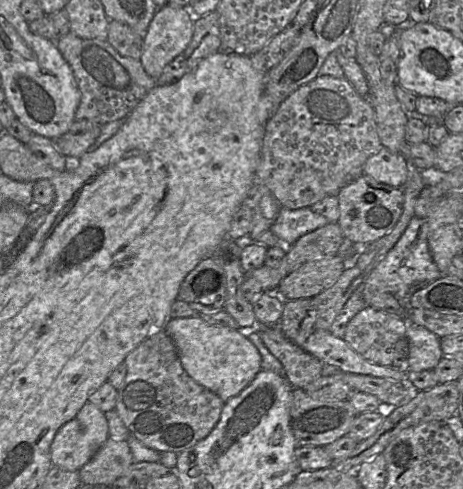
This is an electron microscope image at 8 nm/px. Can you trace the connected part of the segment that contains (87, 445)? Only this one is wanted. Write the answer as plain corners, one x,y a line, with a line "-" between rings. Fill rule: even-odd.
87,401
75,417
62,425
56,432
50,446
52,466
67,471
78,471
89,462
108,437
109,428
105,413

